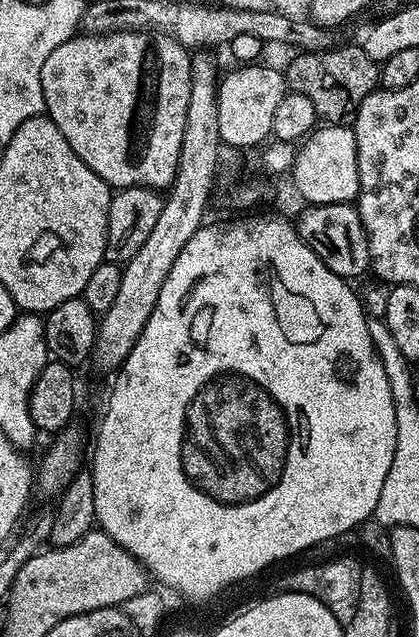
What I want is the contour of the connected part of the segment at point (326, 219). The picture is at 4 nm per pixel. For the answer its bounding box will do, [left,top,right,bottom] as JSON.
[294,204,369,279]

